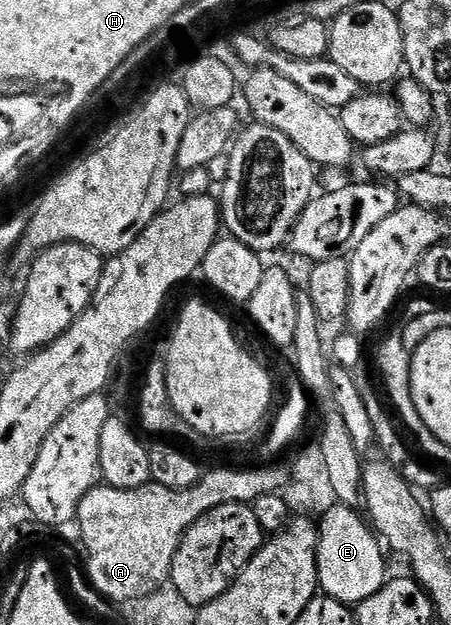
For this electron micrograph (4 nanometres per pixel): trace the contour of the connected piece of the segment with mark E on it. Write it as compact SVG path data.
M338 503L319 518L317 530L317 584L320 592L346 607L360 605L378 593L387 580L382 542L368 520L356 512L356 508Z

